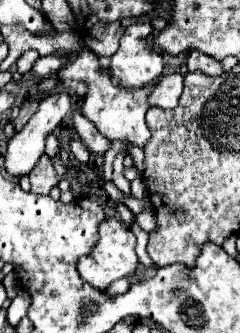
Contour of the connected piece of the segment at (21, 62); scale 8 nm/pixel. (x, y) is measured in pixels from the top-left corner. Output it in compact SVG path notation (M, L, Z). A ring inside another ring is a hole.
M26 51L26 53L16 61L18 73L28 73L28 71L32 71L32 65L34 65L36 59L38 59L38 53L36 53L36 51Z

